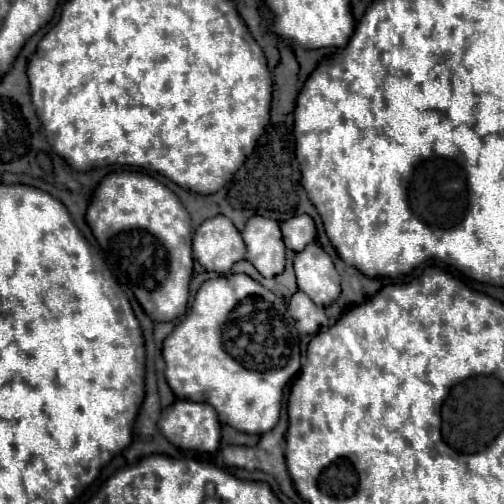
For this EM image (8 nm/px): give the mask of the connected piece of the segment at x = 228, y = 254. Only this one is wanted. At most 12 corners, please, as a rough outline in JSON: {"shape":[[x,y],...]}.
{"shape":[[226,216],[200,224],[194,258],[226,274],[246,254]]}

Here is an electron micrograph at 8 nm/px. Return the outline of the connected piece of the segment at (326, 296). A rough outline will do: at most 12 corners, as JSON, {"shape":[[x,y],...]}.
{"shape":[[316,244],[294,258],[298,288],[318,306],[340,296],[332,258]]}

